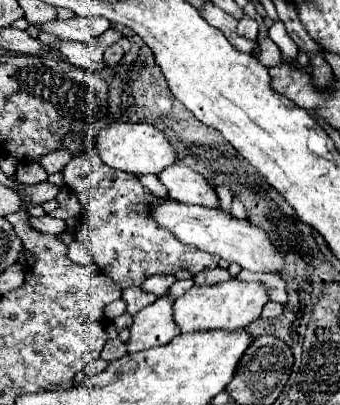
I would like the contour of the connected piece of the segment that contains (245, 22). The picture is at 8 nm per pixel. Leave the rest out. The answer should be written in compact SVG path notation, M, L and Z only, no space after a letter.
M245 16L243 20L239 20L239 26L237 26L237 32L249 40L257 40L257 22L249 16Z

